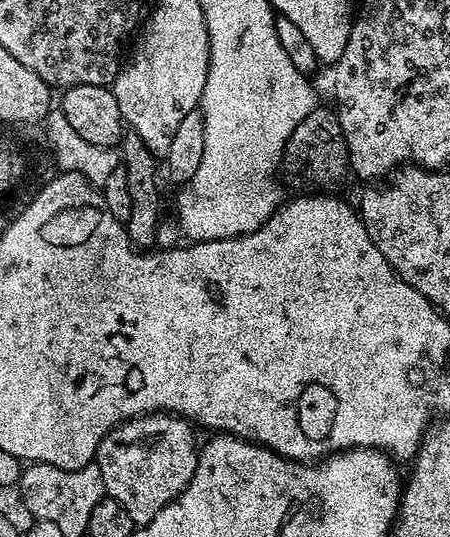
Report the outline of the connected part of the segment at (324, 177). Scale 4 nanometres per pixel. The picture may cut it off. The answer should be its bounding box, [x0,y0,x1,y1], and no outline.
[280,106,350,190]

